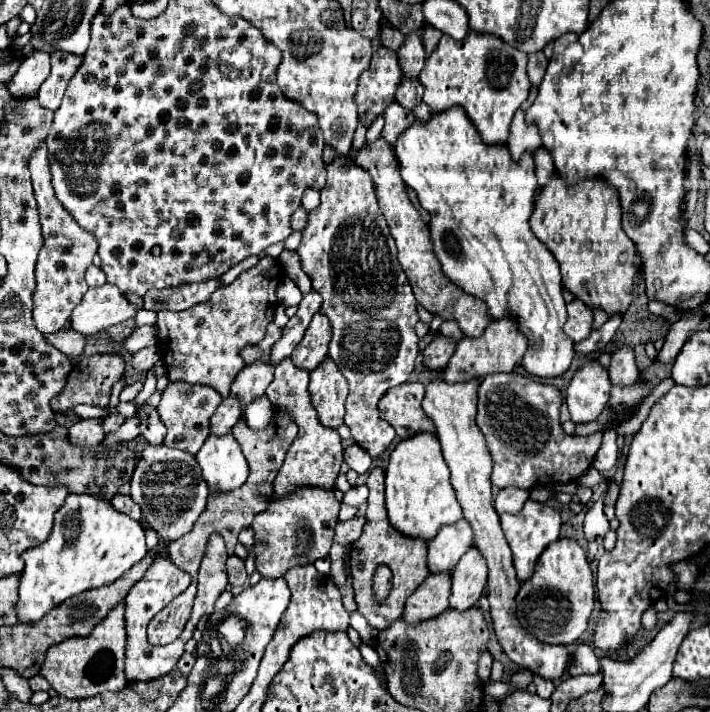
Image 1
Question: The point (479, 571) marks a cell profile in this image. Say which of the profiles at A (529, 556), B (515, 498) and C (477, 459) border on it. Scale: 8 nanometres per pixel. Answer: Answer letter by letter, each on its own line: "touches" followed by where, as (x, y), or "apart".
A: apart
B: apart
C: touches (485, 563)

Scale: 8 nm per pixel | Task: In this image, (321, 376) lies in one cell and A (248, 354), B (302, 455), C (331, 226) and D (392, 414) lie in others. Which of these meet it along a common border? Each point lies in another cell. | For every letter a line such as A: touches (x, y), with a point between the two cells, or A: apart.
A: apart
B: touches (313, 406)
C: touches (347, 384)
D: apart

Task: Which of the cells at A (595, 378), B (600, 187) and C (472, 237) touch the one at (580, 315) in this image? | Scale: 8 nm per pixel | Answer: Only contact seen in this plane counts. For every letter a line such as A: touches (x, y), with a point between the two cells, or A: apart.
A: apart
B: touches (584, 303)
C: touches (563, 326)

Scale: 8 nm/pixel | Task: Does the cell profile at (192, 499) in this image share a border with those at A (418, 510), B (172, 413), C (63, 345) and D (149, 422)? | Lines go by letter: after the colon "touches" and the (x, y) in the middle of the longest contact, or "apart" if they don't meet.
A: apart
B: touches (178, 449)
C: apart
D: touches (152, 444)

